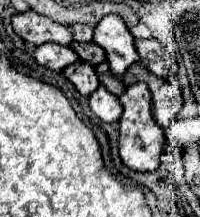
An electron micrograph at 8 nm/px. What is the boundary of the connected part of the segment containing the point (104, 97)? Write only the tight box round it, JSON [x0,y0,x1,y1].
[90,86,122,122]

